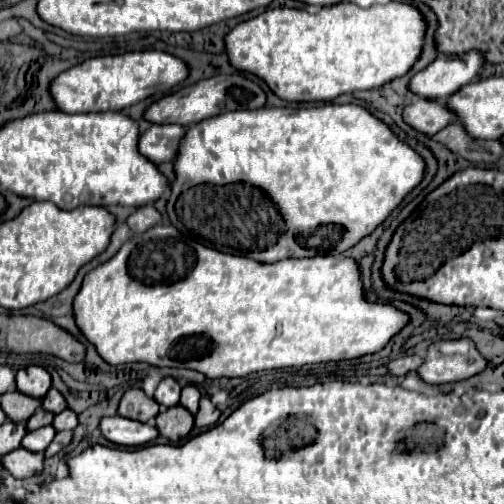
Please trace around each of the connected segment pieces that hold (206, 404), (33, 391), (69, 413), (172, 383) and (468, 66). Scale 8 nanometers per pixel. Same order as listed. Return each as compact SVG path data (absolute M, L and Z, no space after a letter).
M202 399L200 401L200 409L196 413L196 427L212 427L218 423L220 419L220 411L214 407L214 403L210 399Z
M32 365L16 373L16 385L18 385L18 391L24 395L44 399L48 389L52 387L52 377L44 367Z
M66 409L54 417L54 429L64 431L64 429L76 429L78 427L78 415L72 409Z
M166 377L166 379L162 379L162 383L158 385L158 389L156 389L156 393L154 393L154 399L156 399L164 409L168 409L168 407L178 405L178 401L180 401L180 391L182 391L182 385L180 385L174 377Z
M468 51L462 55L440 55L424 71L416 73L410 81L410 89L422 97L448 99L452 93L480 77L486 65L480 51Z

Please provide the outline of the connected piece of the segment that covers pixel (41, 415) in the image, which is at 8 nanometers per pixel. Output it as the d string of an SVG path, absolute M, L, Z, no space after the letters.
M38 409L38 411L28 419L26 429L28 429L28 431L36 431L36 429L52 423L52 417L54 417L54 413L50 413L50 411L46 411L46 409Z

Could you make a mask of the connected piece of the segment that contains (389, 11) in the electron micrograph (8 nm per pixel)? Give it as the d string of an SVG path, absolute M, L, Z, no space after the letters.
M344 1L318 13L268 9L236 25L226 35L226 51L236 69L262 77L286 101L332 101L342 93L376 89L406 75L420 59L426 27L420 9L398 1L368 9Z

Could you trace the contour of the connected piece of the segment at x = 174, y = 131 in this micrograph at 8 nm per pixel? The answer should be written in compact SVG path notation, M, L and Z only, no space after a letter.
M152 125L142 137L140 137L140 153L148 157L150 161L164 163L174 161L178 155L180 141L186 135L186 125Z

